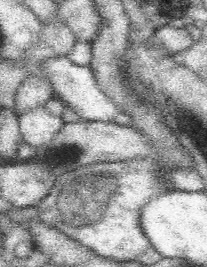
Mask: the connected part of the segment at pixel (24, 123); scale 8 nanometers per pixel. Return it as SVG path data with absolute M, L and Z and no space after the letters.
M44 105L19 114L22 142L34 147L47 145L64 124L61 116L53 116Z

